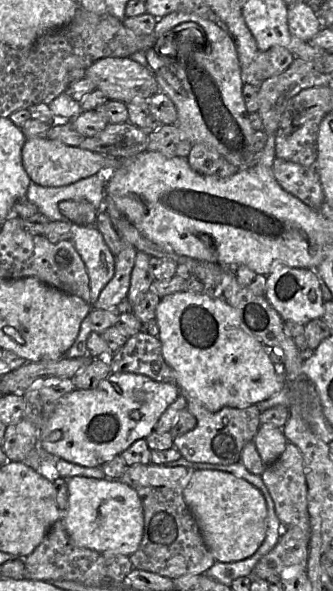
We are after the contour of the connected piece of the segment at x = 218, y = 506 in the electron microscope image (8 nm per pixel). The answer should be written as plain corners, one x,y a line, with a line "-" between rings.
194,470
184,499
204,542
218,562
236,562
252,556
265,540
268,509
263,493
243,478
219,470

